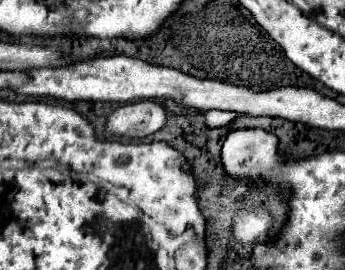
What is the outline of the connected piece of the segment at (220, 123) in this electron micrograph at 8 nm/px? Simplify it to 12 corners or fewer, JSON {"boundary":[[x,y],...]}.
{"boundary":[[209,110],[203,114],[207,128],[231,124],[237,112]]}

